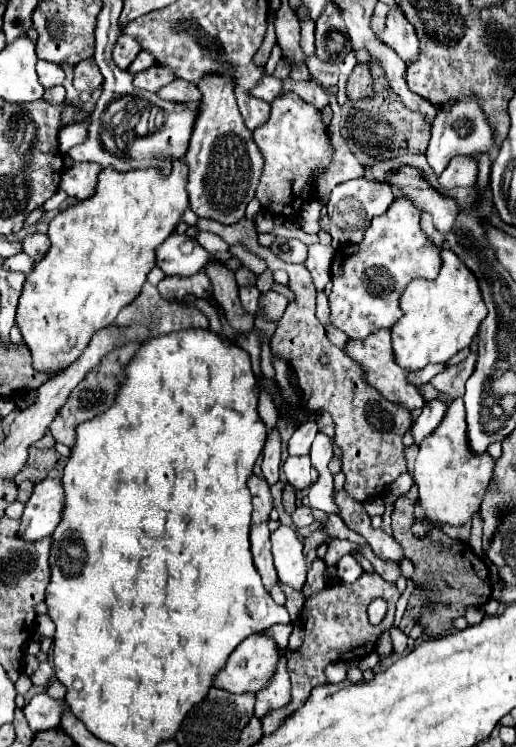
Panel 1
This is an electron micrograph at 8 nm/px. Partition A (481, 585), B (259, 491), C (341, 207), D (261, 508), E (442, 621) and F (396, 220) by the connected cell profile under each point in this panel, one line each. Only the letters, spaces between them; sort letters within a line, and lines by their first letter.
A E
B D
C
F

